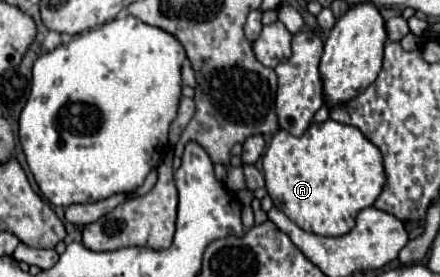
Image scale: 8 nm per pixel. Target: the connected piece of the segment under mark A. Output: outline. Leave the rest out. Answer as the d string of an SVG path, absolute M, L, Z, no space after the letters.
M333 119L313 123L301 137L279 129L265 155L263 175L273 205L303 231L339 237L355 227L355 215L381 195L385 171L381 151L351 125Z

